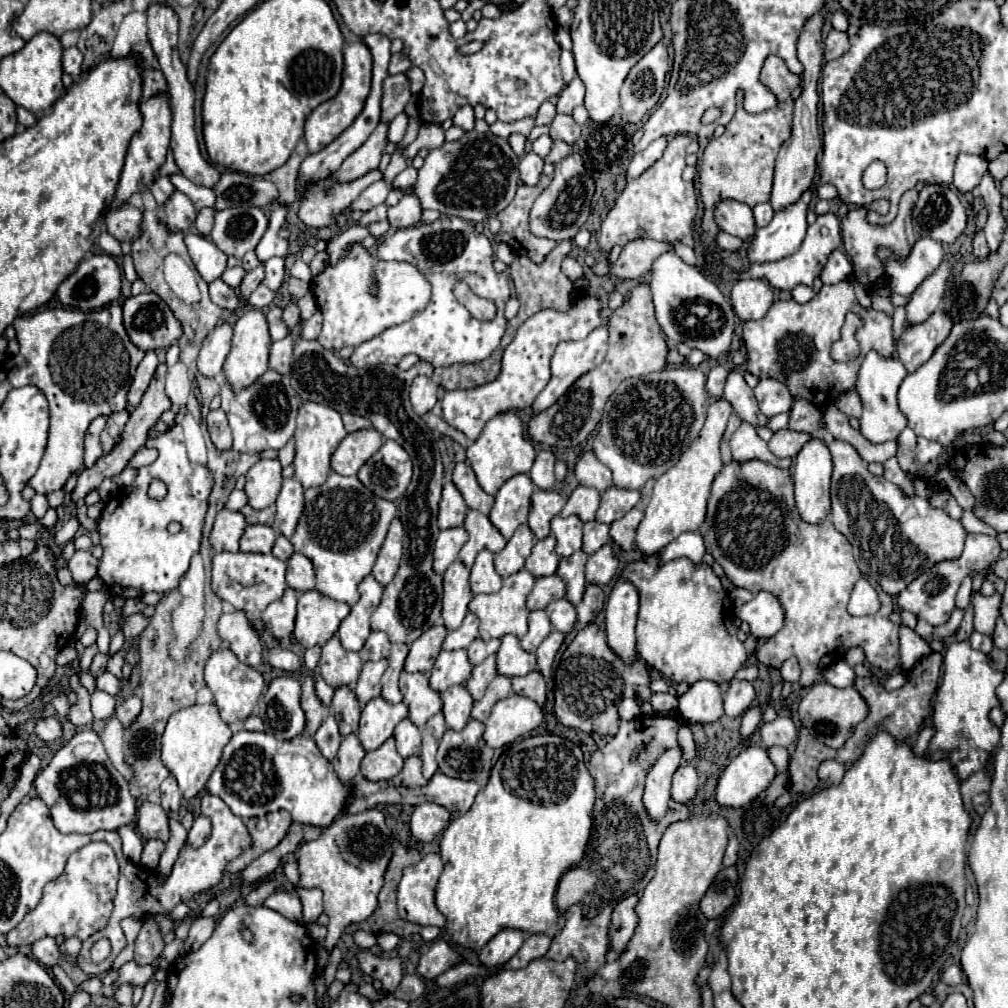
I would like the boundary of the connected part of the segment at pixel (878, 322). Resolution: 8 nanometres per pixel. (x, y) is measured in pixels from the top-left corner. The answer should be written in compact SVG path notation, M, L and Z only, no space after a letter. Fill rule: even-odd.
M839 281L835 285L823 285L821 291L805 305L791 301L775 301L767 315L757 321L747 321L743 325L743 339L747 347L747 371L759 379L773 377L789 385L795 399L807 399L813 405L833 403L841 393L855 387L857 369L867 351L875 349L883 357L891 355L895 349L891 315L875 309L865 309L859 305L853 285L849 281ZM853 311L863 319L863 327L857 331L857 341L861 353L857 359L841 363L833 361L829 355L831 343L841 339L841 327L845 315Z

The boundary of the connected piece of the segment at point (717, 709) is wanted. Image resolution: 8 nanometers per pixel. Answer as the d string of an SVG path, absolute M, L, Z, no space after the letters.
M695 681L679 697L679 715L689 723L713 723L723 715L721 687L715 681Z

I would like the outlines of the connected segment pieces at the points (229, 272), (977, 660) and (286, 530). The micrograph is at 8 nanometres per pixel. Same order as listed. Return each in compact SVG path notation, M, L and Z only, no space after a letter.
M233 267L233 269L225 269L223 275L221 275L221 279L223 279L229 287L239 287L243 275L245 275L245 269L243 269L243 267Z
M969 639L947 645L943 667L943 681L933 705L933 725L937 727L937 733L931 739L927 757L949 759L959 779L967 779L971 773L981 771L987 765L989 755L999 745L1001 731L991 723L989 711L1001 705L995 689L1005 679L1005 673L993 669L989 655L973 649Z
M293 477L283 479L283 487L277 497L277 511L275 511L273 527L281 535L291 537L301 513L303 513L303 487L301 487L301 483Z

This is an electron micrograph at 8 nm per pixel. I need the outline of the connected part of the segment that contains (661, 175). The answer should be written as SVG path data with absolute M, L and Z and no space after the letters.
M675 135L659 161L655 161L637 179L629 181L625 191L617 197L613 209L601 223L599 249L609 253L615 245L625 247L629 241L649 237L657 241L681 241L685 245L695 245L693 223L697 215L697 197L693 183L685 183L681 173L685 169L685 149L691 143L689 135Z

